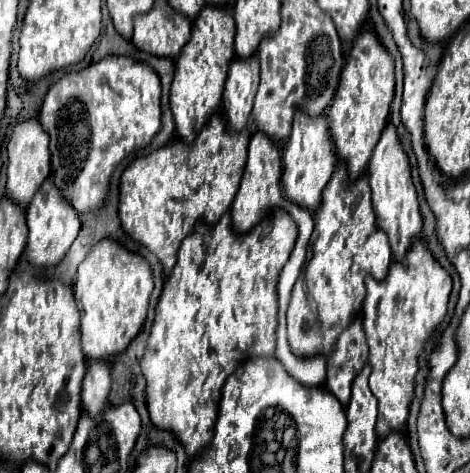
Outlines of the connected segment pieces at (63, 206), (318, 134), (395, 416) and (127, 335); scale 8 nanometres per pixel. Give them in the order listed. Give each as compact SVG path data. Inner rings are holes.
M46 180L46 186L42 186L38 194L34 194L34 206L26 208L26 220L30 230L26 258L30 264L44 268L56 266L66 256L68 248L72 246L82 228L82 220L78 218L78 214L74 214L74 208L62 198L62 194L58 194L58 190L54 190L54 184L50 180Z
M298 110L298 114L294 116L292 134L288 138L288 144L286 144L284 156L282 156L282 164L284 164L282 188L284 188L286 198L290 202L314 212L322 204L322 190L326 188L326 184L336 168L336 162L338 162L338 158L334 154L334 142L330 138L330 128L328 128L326 120L310 118L308 114L302 114Z
M416 240L408 254L406 266L402 266L402 262L392 262L388 276L382 282L368 278L366 288L368 294L364 300L362 326L370 346L370 388L378 398L376 436L382 440L390 432L406 430L410 402L416 386L414 378L418 372L418 358L432 332L448 314L452 278L434 260L424 242Z
M98 242L94 250L86 256L86 262L78 268L76 282L72 286L74 298L80 310L80 334L82 334L82 350L88 360L110 360L128 348L134 336L140 332L150 294L154 290L154 278L150 264L138 256L128 252L118 242Z

